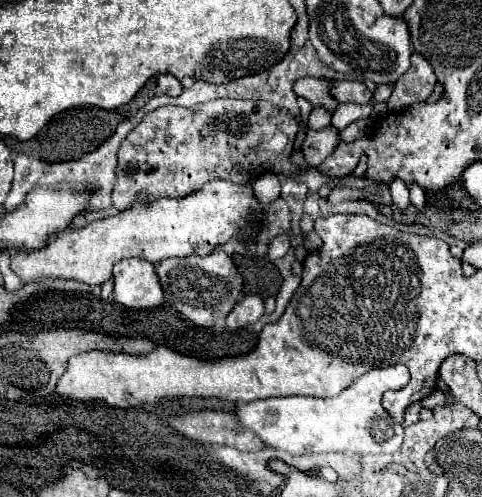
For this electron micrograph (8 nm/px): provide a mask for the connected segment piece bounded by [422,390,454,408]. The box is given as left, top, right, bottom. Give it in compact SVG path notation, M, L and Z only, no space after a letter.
M434 390L428 398L422 400L422 404L424 404L424 408L436 408L436 406L442 406L442 404L446 404L450 400L454 400L454 398L452 396L444 396L442 390Z

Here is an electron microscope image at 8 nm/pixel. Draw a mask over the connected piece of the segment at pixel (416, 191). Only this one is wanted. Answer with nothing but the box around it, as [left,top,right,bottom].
[410,184,426,210]

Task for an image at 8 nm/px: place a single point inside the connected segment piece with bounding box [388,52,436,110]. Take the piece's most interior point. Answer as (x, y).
(416, 85)

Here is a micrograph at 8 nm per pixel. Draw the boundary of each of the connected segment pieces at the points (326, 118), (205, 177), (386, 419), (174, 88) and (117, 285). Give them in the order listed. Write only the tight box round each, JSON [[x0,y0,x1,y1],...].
[[308,106,332,130],[112,98,354,210],[238,364,404,454],[158,74,182,96],[114,260,164,310]]

